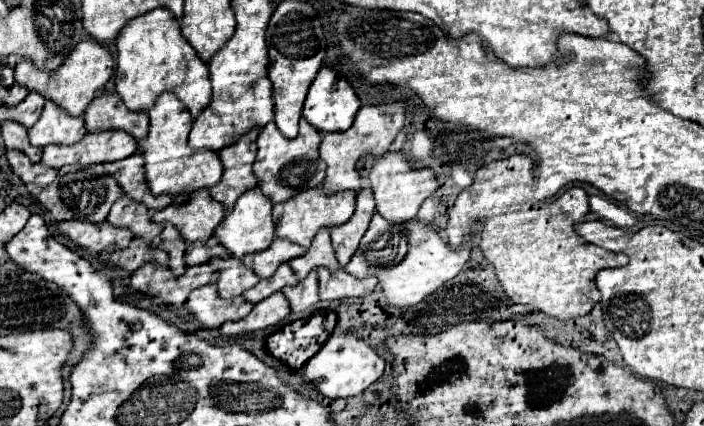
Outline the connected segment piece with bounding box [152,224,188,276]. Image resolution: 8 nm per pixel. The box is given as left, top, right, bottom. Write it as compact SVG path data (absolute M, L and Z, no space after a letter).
M166 224L164 232L160 236L156 236L156 240L152 240L154 248L164 248L170 256L170 268L172 272L176 272L176 276L180 276L188 266L184 260L184 252L186 252L186 240L180 236L180 232L176 232L176 228L172 228L172 224Z

